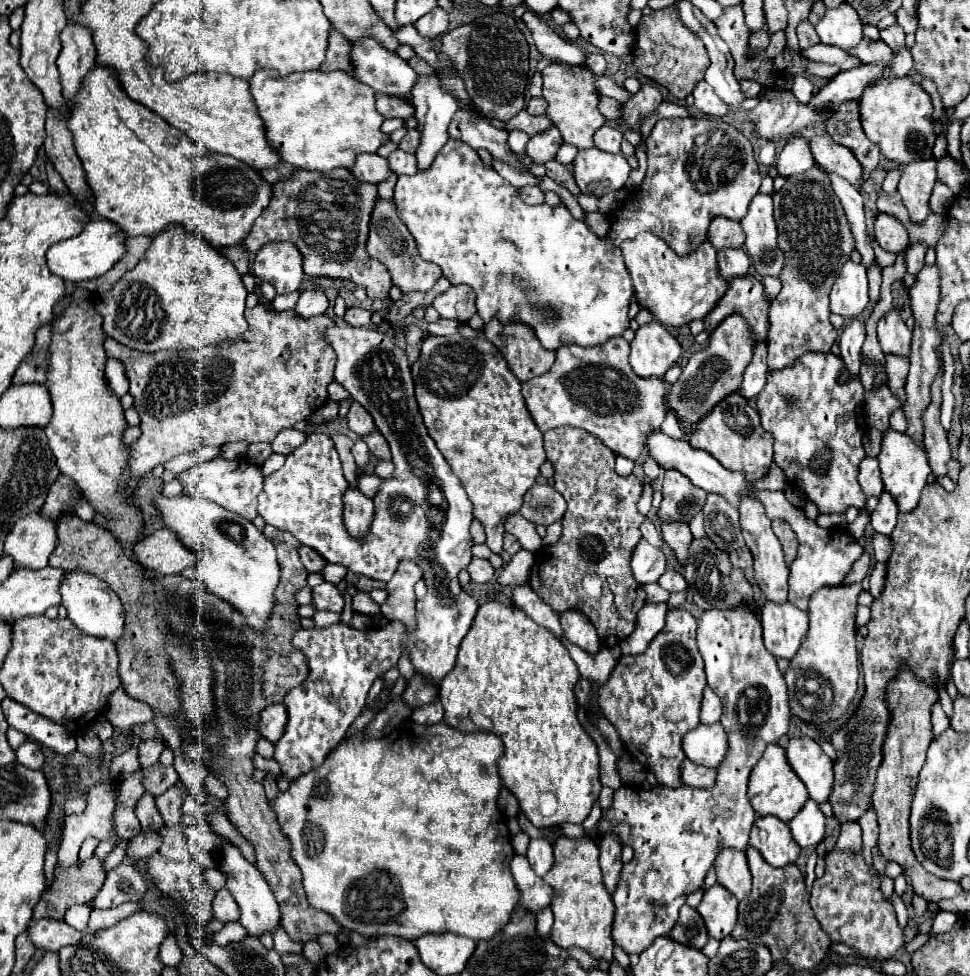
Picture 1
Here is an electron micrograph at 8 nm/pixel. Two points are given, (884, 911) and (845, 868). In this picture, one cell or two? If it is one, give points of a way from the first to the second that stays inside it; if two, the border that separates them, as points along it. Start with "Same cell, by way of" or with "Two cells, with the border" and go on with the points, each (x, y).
Same cell, by way of (882, 908), (846, 906)

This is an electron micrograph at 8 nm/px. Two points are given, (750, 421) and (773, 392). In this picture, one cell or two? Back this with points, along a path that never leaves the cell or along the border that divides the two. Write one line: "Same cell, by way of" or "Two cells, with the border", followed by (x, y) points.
Two cells, with the border (757, 410), (761, 418), (762, 428), (766, 430), (766, 432), (772, 434), (775, 440), (773, 445), (773, 463)

